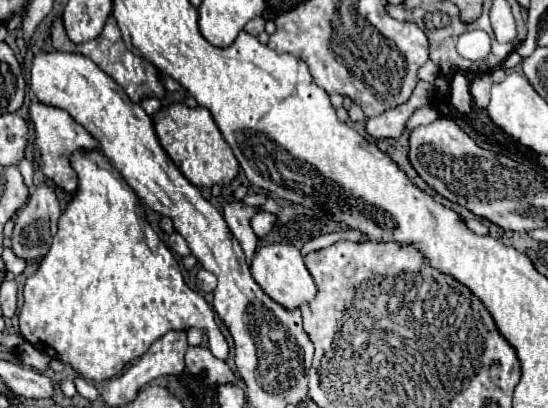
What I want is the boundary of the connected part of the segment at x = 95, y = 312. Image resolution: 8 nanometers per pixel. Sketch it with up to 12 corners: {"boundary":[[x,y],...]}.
{"boundary":[[77,152],[19,332],[103,382],[169,330],[229,346],[137,194]]}

